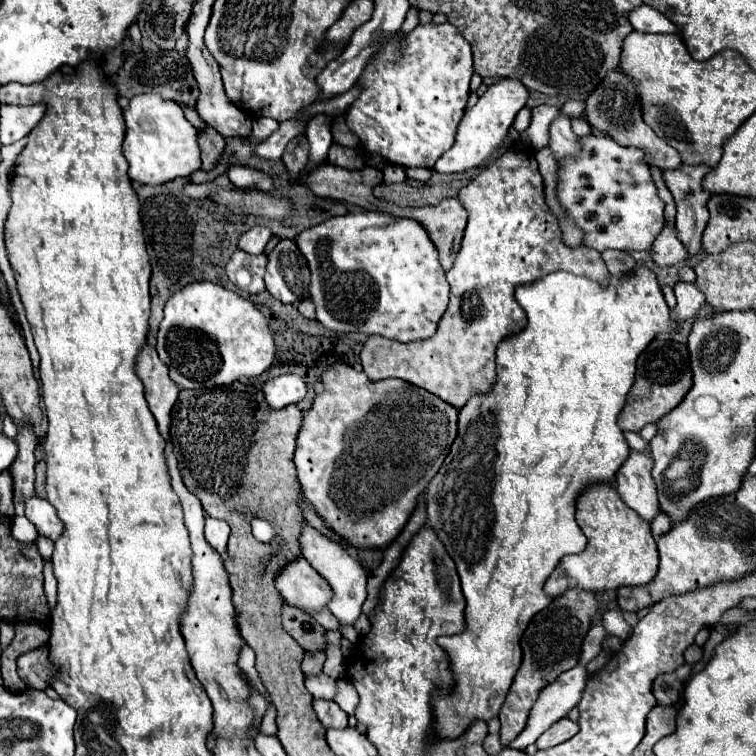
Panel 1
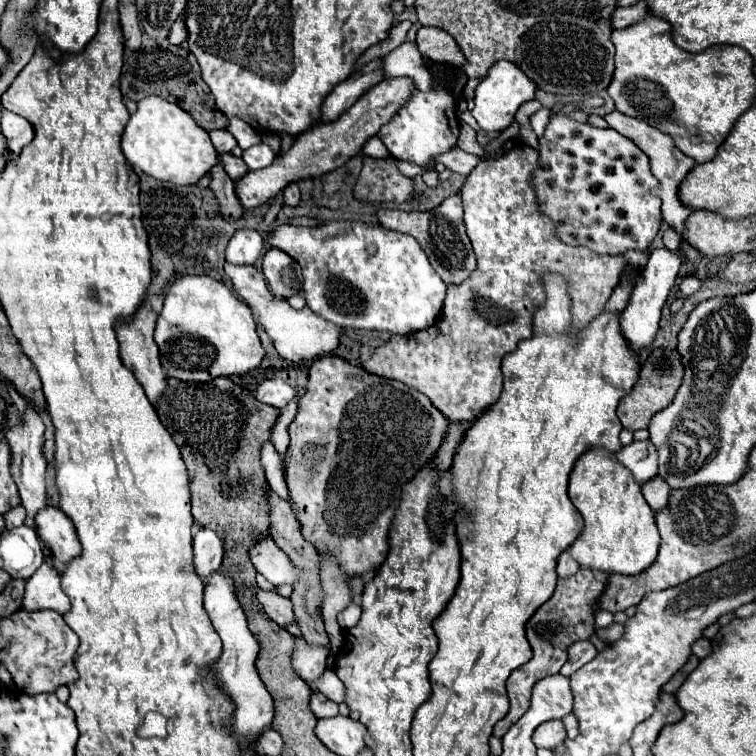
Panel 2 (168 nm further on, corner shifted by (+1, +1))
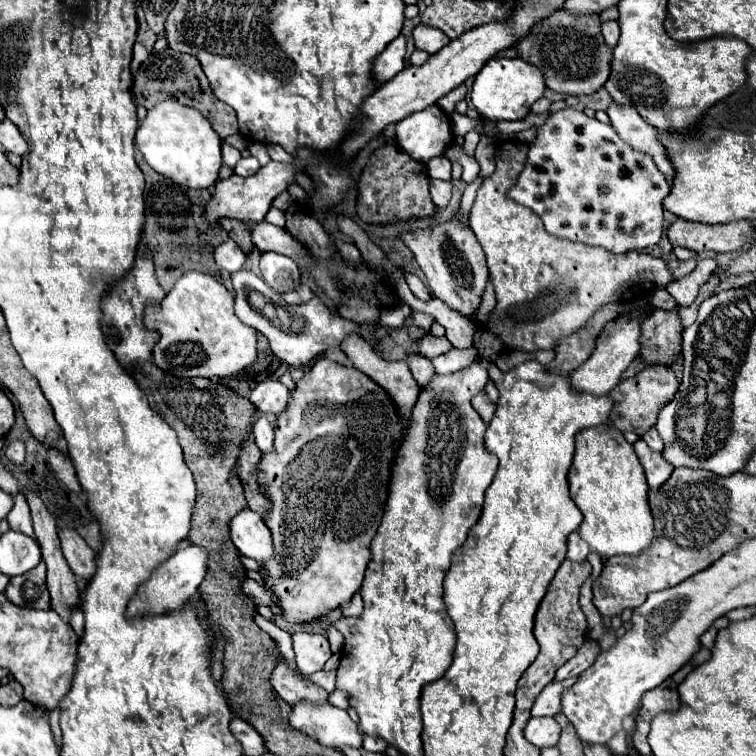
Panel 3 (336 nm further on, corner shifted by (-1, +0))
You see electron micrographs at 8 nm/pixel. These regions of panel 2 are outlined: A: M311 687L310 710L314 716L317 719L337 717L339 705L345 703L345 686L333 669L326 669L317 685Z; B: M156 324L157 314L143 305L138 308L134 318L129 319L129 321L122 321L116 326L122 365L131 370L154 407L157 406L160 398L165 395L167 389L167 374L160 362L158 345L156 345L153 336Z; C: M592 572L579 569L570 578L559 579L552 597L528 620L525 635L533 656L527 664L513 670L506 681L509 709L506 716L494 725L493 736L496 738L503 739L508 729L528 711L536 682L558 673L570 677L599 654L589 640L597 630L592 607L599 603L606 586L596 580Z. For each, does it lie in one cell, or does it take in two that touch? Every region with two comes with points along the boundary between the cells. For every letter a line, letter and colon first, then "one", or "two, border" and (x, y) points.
A: two, border (313, 691), (320, 691), (339, 704)
B: one
C: two, border (588, 639), (579, 639), (568, 647), (566, 661), (561, 666), (560, 672)

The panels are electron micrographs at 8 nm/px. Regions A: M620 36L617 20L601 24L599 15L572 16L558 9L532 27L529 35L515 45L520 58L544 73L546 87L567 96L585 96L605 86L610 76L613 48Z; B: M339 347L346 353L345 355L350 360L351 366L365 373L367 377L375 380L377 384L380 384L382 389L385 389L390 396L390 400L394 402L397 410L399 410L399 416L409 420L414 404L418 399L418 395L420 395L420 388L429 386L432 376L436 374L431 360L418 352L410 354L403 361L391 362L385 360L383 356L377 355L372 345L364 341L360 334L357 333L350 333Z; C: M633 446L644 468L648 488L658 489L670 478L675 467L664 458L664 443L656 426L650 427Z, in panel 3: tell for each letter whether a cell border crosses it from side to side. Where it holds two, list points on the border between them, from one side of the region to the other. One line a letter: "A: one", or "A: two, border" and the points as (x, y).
A: two, border (601, 24), (601, 36), (612, 48)
B: two, border (405, 360), (415, 382), (420, 387)
C: two, border (640, 436), (652, 449), (662, 452)

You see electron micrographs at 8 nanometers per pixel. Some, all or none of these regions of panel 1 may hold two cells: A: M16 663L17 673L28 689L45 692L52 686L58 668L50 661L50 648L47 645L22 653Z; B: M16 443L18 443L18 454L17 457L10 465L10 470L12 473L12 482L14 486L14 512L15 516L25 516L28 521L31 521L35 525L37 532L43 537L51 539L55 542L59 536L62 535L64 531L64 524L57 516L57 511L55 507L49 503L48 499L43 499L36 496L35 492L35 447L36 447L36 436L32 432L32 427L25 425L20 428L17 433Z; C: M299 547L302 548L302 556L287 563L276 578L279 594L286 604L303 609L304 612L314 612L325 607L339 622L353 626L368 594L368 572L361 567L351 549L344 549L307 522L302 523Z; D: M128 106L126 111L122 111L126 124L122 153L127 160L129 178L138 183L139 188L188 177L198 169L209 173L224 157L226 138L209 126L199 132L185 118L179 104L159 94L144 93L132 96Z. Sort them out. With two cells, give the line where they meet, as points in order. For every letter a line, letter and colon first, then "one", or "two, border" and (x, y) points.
A: one
B: two, border (35, 496), (33, 495), (23, 505), (25, 515)
C: two, border (301, 556), (326, 581), (330, 588), (332, 594), (325, 604), (326, 607)
D: two, border (200, 132), (197, 139), (201, 168)

